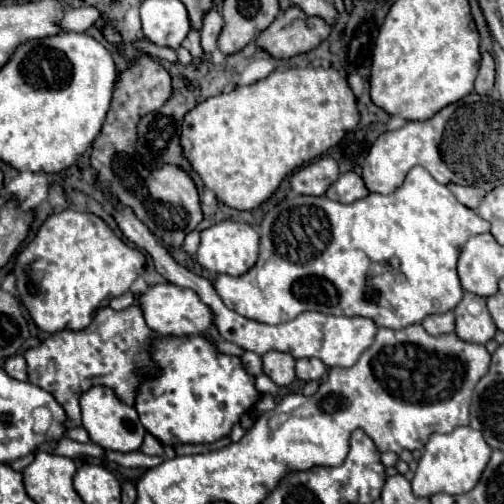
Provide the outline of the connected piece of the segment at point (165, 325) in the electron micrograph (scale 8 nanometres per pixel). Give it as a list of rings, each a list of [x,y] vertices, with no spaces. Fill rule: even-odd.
[[[173,283],[149,285],[149,289],[139,295],[139,307],[143,311],[147,327],[157,335],[201,335],[213,323],[211,309],[199,301],[197,293],[185,287],[177,287]]]

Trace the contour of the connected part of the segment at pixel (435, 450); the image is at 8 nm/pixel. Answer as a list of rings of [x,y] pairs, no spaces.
[[[455,427],[451,433],[435,433],[431,435],[425,451],[419,459],[415,477],[411,481],[415,497],[431,497],[437,493],[447,495],[463,495],[475,487],[479,475],[483,475],[483,467],[487,467],[491,457],[491,447],[485,443],[483,435],[471,427]]]

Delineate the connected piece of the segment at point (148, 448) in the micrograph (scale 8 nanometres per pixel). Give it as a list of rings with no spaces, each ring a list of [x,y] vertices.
[[[146,433],[143,445],[141,445],[141,453],[145,453],[145,455],[159,455],[159,457],[163,457],[163,445],[161,445],[153,435]]]

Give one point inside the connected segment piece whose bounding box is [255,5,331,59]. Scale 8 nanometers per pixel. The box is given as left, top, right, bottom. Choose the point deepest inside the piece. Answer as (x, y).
(292, 33)

